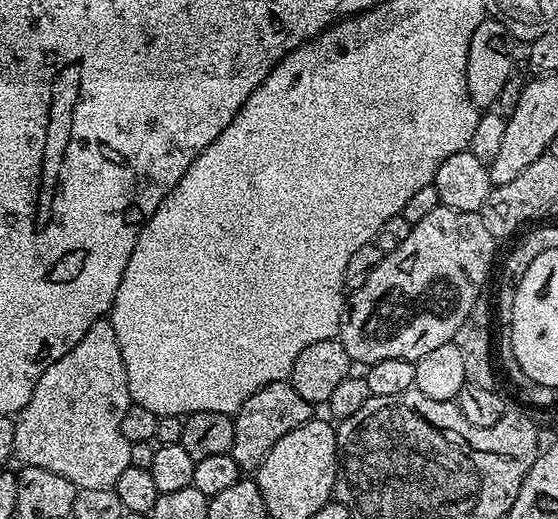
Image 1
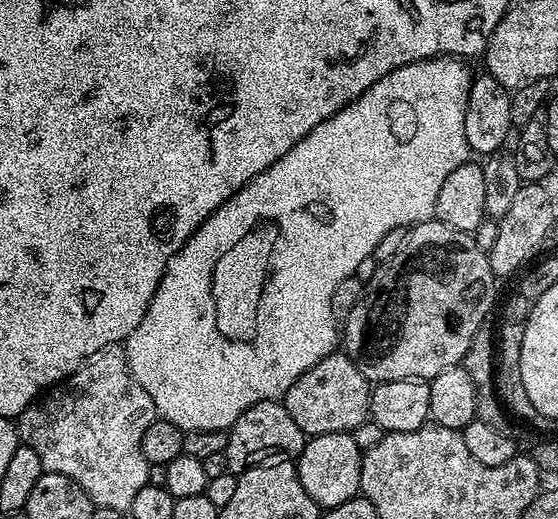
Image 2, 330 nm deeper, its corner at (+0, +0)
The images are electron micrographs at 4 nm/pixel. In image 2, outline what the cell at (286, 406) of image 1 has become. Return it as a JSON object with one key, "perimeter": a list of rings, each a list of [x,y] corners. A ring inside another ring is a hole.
{"perimeter":[[[263,400],[250,406],[250,410],[241,414],[233,422],[232,427],[227,429],[227,433],[228,444],[224,447],[223,454],[228,463],[228,471],[233,474],[263,464],[295,461],[304,449],[306,439],[304,432],[298,430],[294,418],[290,418],[290,414],[280,400]]]}

